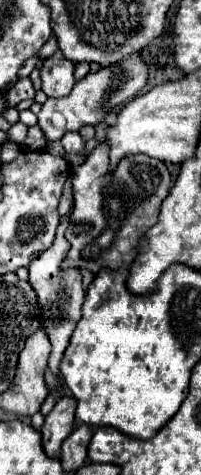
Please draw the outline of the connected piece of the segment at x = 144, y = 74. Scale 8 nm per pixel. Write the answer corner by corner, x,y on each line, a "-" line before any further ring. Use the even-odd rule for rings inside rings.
132,53
130,59
124,59
118,65
108,65
108,67
100,67
94,73
88,73
84,79
80,79
74,89
70,91
70,95
66,97
48,97
42,105
42,111
38,113
38,125
42,127
44,135
48,141
56,141
60,139
66,131
78,131
84,125
98,125
102,121
106,121
108,113
118,107
118,105
126,105
128,101
132,101
148,83
148,65
142,57
142,53
-
122,73
124,79
114,79
114,75

